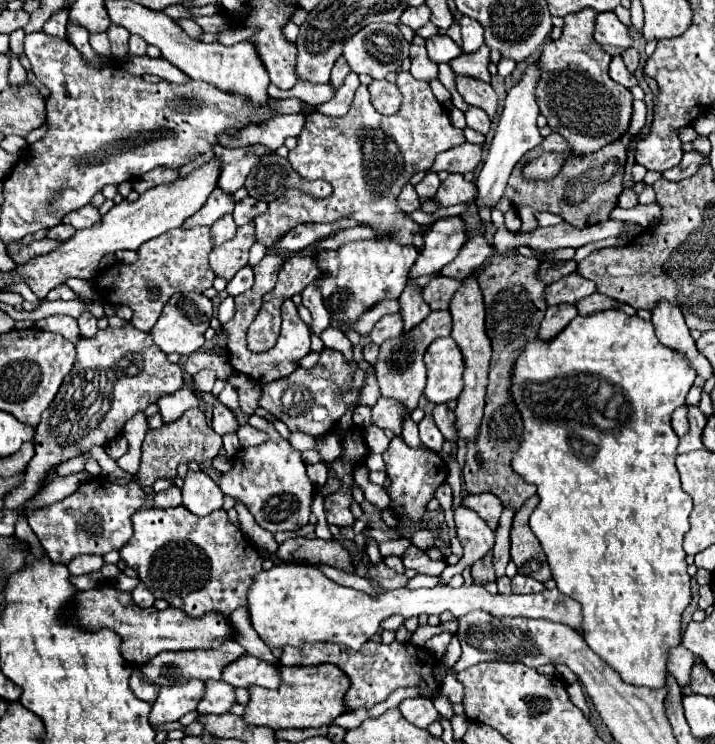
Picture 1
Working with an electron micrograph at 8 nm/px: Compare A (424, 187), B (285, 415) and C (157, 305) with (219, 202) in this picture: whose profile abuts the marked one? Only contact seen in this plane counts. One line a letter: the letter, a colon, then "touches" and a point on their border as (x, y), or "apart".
A: apart
B: apart
C: touches (194, 227)

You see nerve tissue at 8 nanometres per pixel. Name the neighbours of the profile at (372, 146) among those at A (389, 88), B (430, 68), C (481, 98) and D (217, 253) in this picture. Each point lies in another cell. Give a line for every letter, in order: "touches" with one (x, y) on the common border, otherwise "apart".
A: touches (377, 109)
B: touches (416, 78)
C: apart
D: touches (254, 232)

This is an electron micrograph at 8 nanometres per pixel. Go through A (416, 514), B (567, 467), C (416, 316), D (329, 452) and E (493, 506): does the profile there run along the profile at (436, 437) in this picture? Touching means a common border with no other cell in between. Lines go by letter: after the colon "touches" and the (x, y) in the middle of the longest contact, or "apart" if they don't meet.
A: touches (432, 450)
B: apart
C: apart
D: apart
E: apart

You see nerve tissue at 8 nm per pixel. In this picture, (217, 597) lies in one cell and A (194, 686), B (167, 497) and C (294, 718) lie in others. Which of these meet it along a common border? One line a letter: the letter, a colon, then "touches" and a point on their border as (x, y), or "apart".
A: apart
B: touches (167, 507)
C: apart

